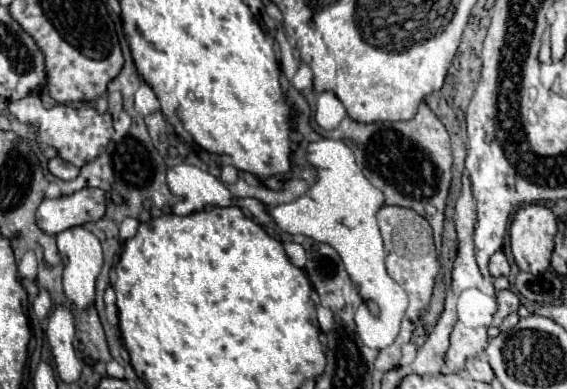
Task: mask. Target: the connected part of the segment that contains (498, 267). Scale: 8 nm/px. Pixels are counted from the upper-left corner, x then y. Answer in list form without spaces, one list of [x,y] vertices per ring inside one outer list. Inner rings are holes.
[[[502,251],[492,255],[490,273],[492,273],[492,277],[500,277],[500,275],[508,275],[510,273],[510,263],[508,263],[508,259],[506,259],[506,255]]]

